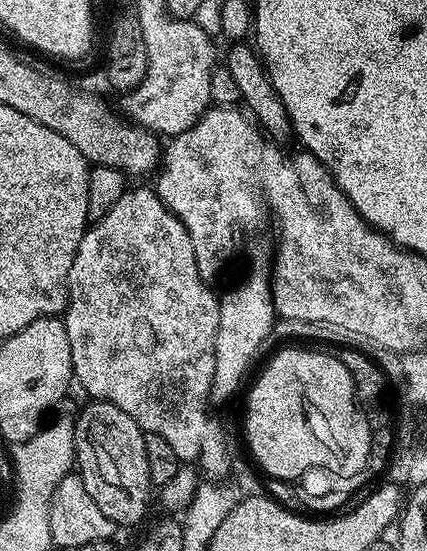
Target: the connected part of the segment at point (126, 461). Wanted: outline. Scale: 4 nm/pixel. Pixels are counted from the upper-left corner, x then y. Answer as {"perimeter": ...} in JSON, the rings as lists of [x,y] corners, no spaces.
{"perimeter":[[[88,401],[75,416],[76,432],[76,461],[80,480],[86,485],[86,493],[94,497],[94,505],[116,523],[117,528],[132,527],[148,511],[148,498],[153,498],[154,484],[150,477],[150,465],[146,465],[145,431],[140,428],[138,421],[130,417],[130,413],[122,413],[118,405],[103,401]]]}

